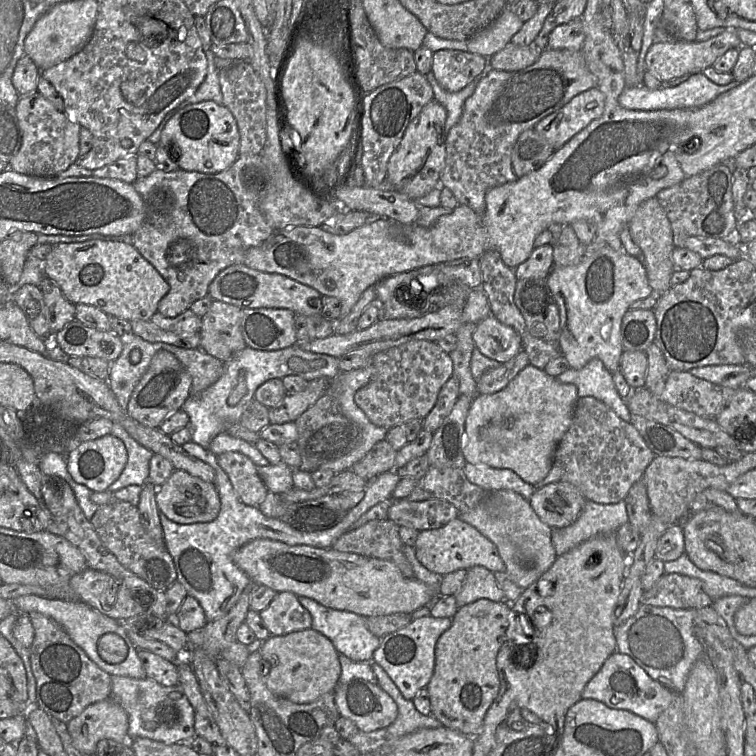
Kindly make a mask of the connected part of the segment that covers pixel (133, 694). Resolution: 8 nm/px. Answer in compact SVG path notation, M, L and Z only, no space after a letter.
M111 676L111 695L129 715L128 733L131 738L148 738L165 744L191 745L195 738L195 712L179 685L163 686L148 677Z

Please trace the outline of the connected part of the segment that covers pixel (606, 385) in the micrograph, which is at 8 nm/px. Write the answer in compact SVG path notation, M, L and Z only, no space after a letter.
M599 358L591 359L581 369L569 368L556 376L562 383L574 384L579 397L593 396L604 402L621 419L629 422L631 412L614 384L610 373Z

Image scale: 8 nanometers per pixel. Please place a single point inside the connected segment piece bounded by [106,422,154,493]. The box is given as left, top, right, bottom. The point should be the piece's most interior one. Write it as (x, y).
(136, 471)

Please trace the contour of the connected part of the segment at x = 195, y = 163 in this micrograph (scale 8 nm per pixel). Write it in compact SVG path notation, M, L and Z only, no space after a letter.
M214 101L188 105L176 112L161 132L160 142L180 169L215 174L229 168L239 156L240 134L232 112Z

